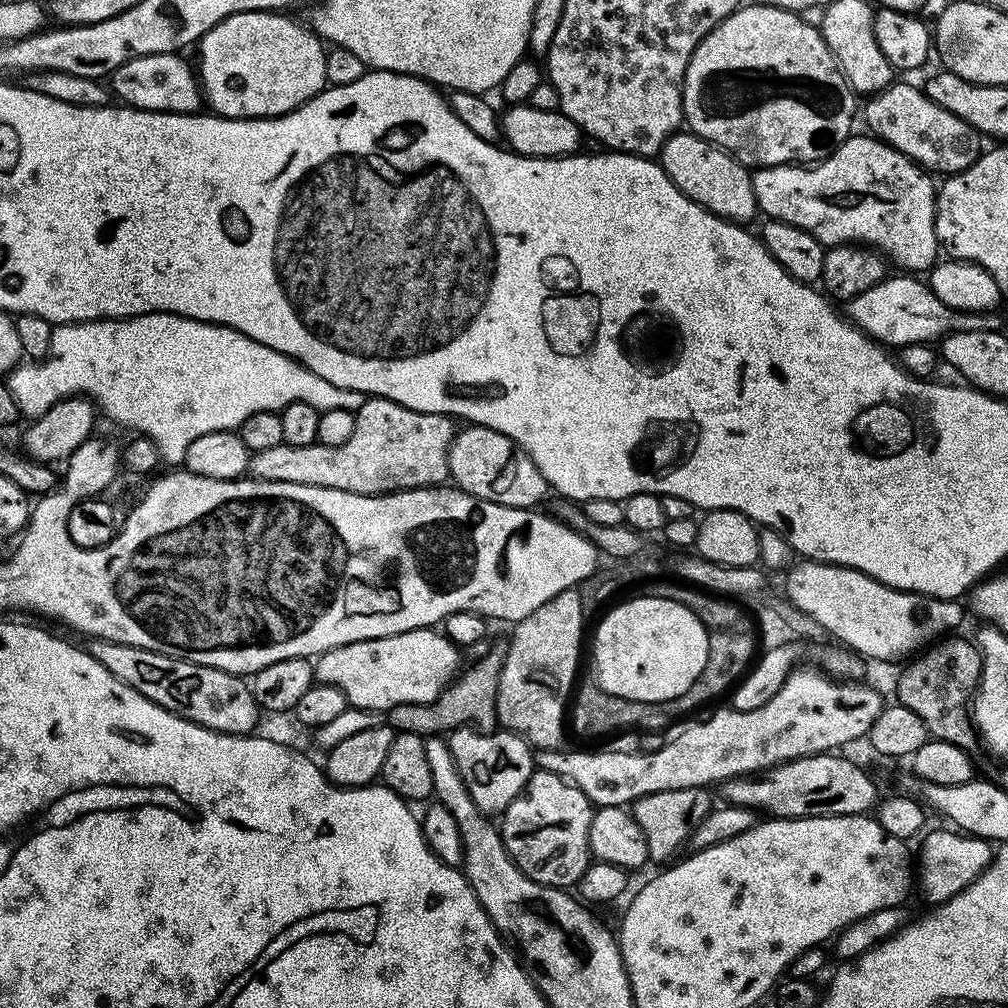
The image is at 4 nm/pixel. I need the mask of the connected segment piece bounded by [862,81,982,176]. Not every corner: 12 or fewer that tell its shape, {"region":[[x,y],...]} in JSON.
{"region":[[897,81],[865,102],[867,131],[942,176],[982,154],[980,134]]}

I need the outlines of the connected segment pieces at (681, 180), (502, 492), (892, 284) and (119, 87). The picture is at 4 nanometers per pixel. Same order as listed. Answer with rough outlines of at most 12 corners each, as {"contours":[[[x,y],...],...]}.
{"contours":[[[691,130],[658,163],[698,206],[747,225],[758,216],[748,165]],[[464,426],[448,475],[461,492],[535,509],[550,492],[509,436]],[[889,274],[847,301],[857,328],[892,350],[970,330],[999,311],[954,310],[919,275]],[[183,55],[130,58],[110,73],[129,108],[199,113],[198,72]]]}

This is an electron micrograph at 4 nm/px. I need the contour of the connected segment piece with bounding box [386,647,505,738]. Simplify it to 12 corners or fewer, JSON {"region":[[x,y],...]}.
{"region":[[505,649],[465,667],[429,704],[389,708],[396,733],[492,730]]}

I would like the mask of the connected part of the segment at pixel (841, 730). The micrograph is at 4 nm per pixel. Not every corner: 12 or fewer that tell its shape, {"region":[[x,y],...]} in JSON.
{"region":[[797,667],[653,752],[540,750],[596,808],[863,741],[870,685]]}

